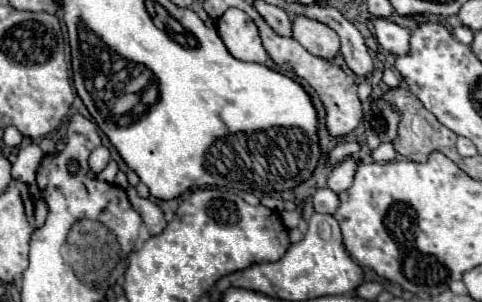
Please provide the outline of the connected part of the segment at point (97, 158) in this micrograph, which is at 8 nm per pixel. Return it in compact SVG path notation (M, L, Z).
M105 146L95 148L95 150L91 152L91 156L89 156L89 166L91 166L91 170L93 170L95 174L99 174L99 172L107 166L107 162L109 162L109 150L107 150Z

